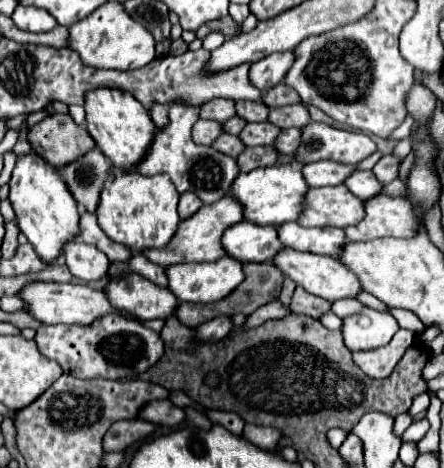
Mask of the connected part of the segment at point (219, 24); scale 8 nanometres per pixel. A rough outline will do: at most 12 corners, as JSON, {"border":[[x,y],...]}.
{"border":[[231,16],[207,22],[197,30],[197,38],[221,32],[227,38],[237,34],[237,22]]}

